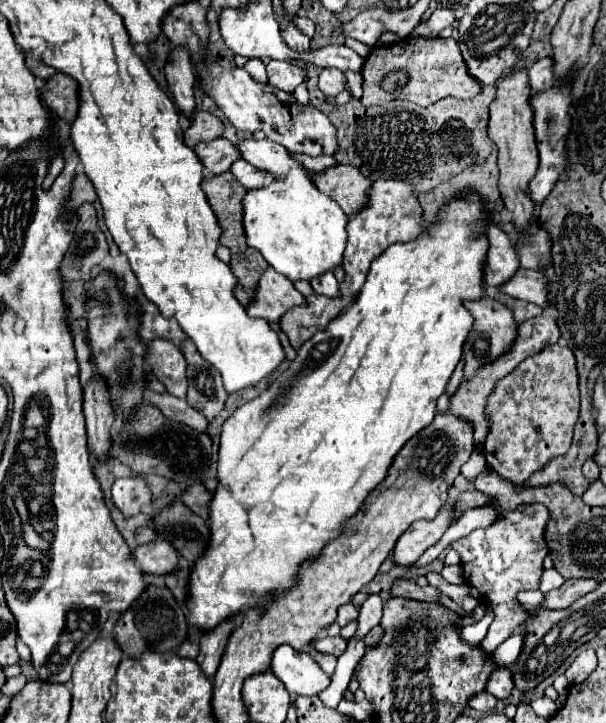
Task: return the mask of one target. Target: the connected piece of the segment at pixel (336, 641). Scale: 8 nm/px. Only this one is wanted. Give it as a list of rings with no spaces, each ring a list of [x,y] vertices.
[[[320,636],[314,642],[316,652],[320,654],[330,654],[330,656],[340,656],[346,650],[346,640],[342,636]]]

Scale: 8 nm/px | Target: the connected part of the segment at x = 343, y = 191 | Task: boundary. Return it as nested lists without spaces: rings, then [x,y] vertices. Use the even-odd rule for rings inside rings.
[[[348,164],[330,166],[314,176],[316,188],[332,196],[346,216],[354,216],[362,206],[366,206],[366,192],[372,184],[370,178],[362,176],[360,170]]]

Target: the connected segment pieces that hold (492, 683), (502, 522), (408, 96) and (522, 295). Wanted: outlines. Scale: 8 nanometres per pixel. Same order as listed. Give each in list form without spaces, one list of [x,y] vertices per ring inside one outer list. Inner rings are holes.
[[[494,670],[492,672],[492,678],[488,680],[488,686],[486,686],[486,690],[492,694],[492,696],[496,696],[496,698],[508,698],[510,696],[510,692],[512,692],[512,688],[514,688],[514,684],[512,684],[512,674],[510,674],[510,670]]]
[[[524,504],[514,510],[496,510],[498,518],[486,526],[470,532],[468,536],[454,540],[452,548],[462,558],[464,580],[480,592],[480,598],[490,602],[494,608],[494,622],[488,628],[486,638],[480,648],[486,654],[492,654],[496,646],[502,644],[508,636],[512,636],[522,622],[528,618],[524,606],[516,600],[520,590],[538,590],[542,576],[542,560],[548,554],[544,530],[548,524],[548,510],[540,504]]]
[[[402,38],[400,42],[388,44],[388,46],[374,46],[370,56],[366,58],[362,66],[362,98],[364,106],[378,106],[384,102],[390,102],[392,98],[402,98],[408,102],[414,102],[416,106],[432,106],[440,98],[452,96],[452,98],[474,98],[476,94],[482,92],[482,86],[468,74],[468,68],[460,56],[460,48],[454,38]],[[396,68],[406,68],[410,72],[410,82],[396,94],[386,94],[380,88],[382,76],[396,70]]]
[[[518,268],[518,272],[512,276],[512,280],[504,282],[498,290],[512,298],[534,302],[542,308],[548,308],[548,304],[550,304],[548,282],[544,280],[544,274],[538,270]]]

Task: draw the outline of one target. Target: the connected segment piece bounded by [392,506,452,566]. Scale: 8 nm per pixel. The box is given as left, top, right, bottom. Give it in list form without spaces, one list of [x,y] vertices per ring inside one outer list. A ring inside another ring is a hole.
[[[452,508],[440,510],[440,514],[434,520],[420,520],[412,524],[402,536],[400,542],[396,542],[396,550],[392,554],[392,562],[398,566],[410,566],[414,564],[424,550],[434,546],[446,528],[452,524]]]

